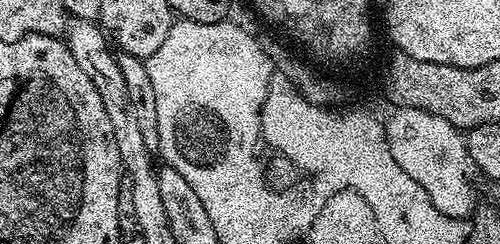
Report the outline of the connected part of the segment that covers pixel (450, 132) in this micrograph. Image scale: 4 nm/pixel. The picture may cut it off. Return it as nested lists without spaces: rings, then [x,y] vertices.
[[[397,107],[393,115],[386,119],[384,132],[390,145],[390,154],[394,161],[426,189],[426,197],[438,209],[438,213],[446,213],[446,217],[467,220],[478,206],[476,187],[472,184],[474,168],[468,152],[468,140],[461,128],[450,125],[437,115],[426,113],[422,109]]]

